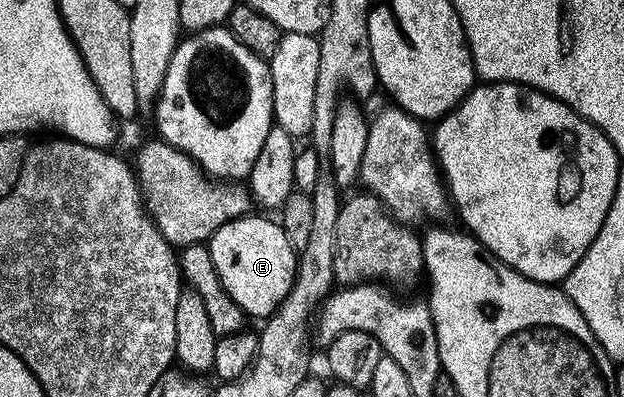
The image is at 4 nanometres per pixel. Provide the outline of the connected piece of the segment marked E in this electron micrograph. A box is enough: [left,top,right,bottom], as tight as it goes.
[209,213,297,321]

